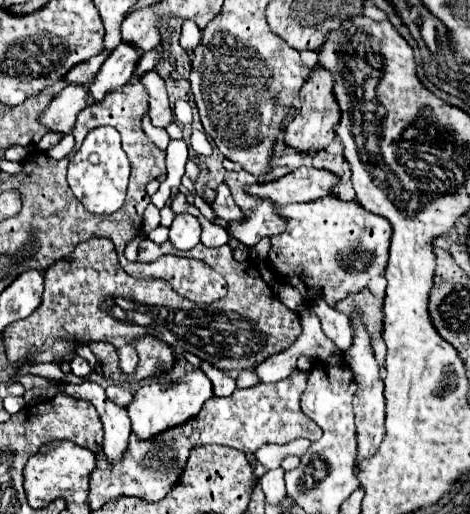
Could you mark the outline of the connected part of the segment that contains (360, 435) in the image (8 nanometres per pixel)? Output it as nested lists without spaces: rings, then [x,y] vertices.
[[[360,322],[352,324],[354,328],[354,344],[350,346],[350,350],[346,350],[344,358],[350,364],[350,368],[356,374],[356,396],[354,396],[354,412],[356,412],[356,438],[358,438],[358,458],[356,458],[356,470],[360,460],[370,458],[372,454],[376,454],[382,438],[384,438],[384,384],[380,382],[380,368],[382,364],[374,358],[372,346],[370,346],[370,338],[364,330],[364,326]]]

